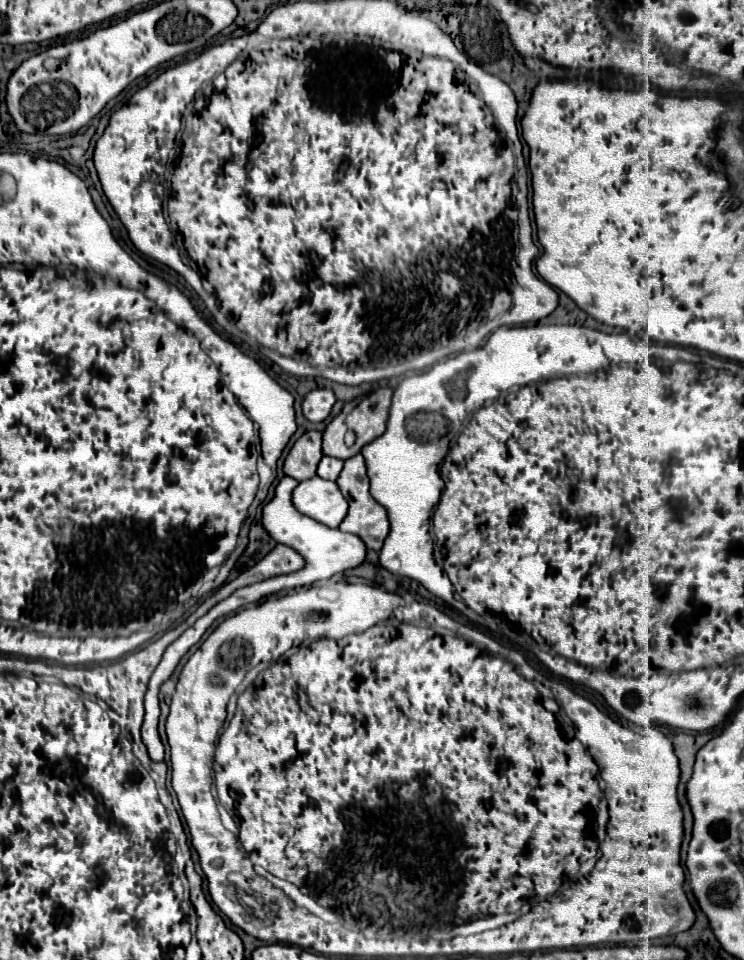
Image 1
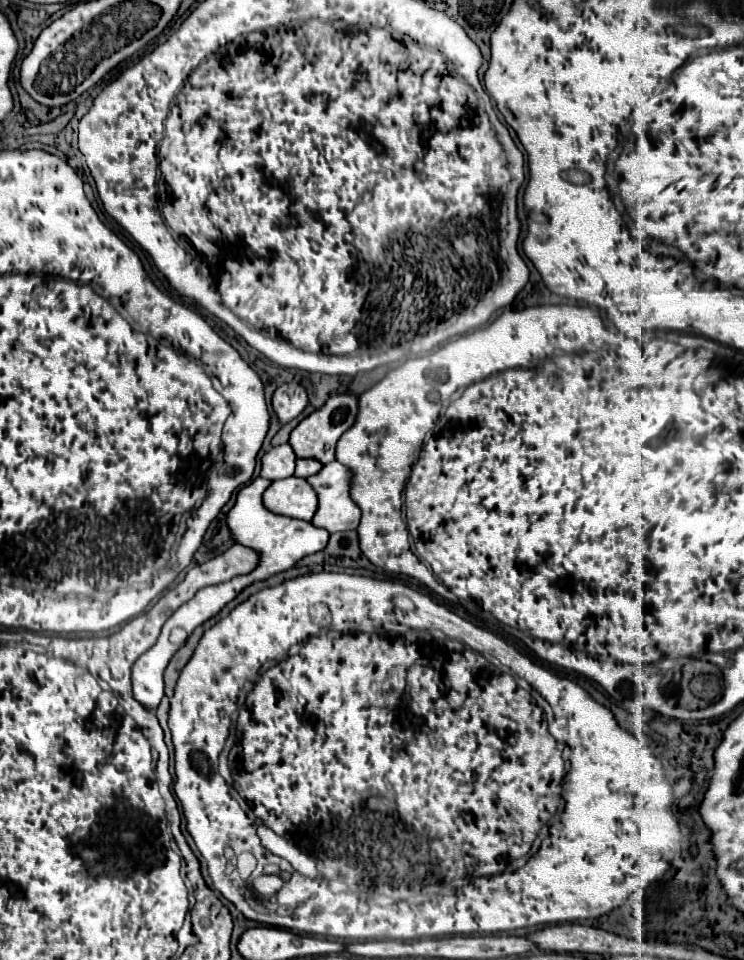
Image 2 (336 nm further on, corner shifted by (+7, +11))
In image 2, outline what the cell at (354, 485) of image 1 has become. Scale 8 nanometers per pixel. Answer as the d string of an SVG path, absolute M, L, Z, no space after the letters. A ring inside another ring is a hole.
M331 461L307 481L313 485L319 497L319 509L311 523L327 529L329 533L355 531L361 521L361 509L355 505L349 493L349 469L339 461Z

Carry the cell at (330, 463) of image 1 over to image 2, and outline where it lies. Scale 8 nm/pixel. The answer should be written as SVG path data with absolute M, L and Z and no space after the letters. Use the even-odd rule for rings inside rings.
M297 459L297 469L295 469L295 477L311 477L315 475L323 465L315 459Z

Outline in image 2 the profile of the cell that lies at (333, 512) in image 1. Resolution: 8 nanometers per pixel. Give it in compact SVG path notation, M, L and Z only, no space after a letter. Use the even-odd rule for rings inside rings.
M289 477L271 483L263 493L263 503L273 513L311 521L319 501L315 489L307 483L307 479Z

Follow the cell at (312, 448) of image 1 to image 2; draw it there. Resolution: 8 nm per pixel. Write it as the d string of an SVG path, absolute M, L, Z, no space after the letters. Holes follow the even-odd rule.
M289 443L271 447L271 451L261 457L261 477L269 481L291 477L295 473L295 461L297 455Z

